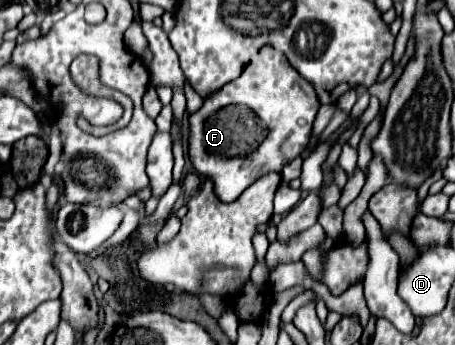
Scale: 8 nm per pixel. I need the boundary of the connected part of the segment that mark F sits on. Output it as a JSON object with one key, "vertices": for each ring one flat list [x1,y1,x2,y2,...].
{"vertices":[[271,46,261,48,261,52,245,66,243,74,225,84,213,96,203,102,203,108,189,116,189,156,195,170,201,176,211,176,215,184,215,194,223,202,233,202,249,184,267,172,281,172,281,168,297,158,311,138,311,124,319,110,319,100,315,90,299,72,287,64,287,58]]}

